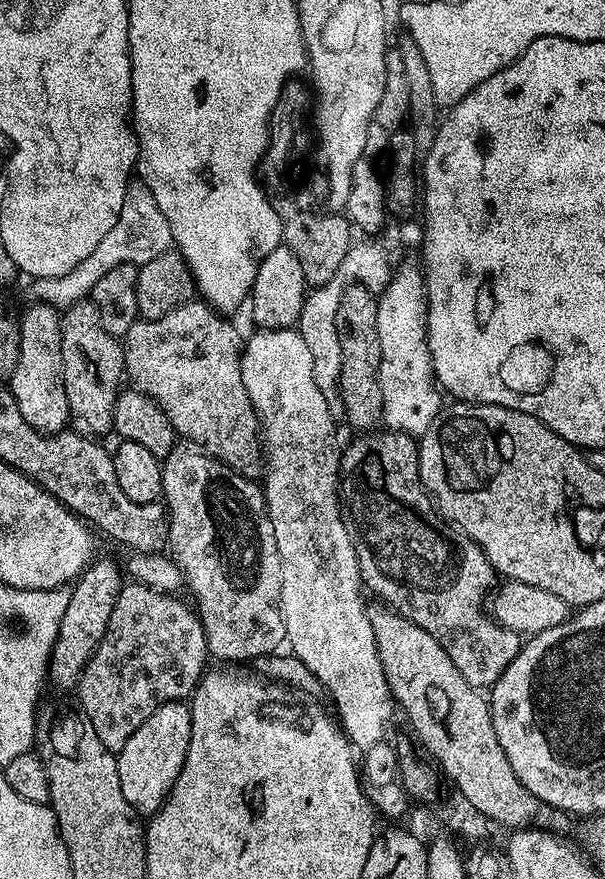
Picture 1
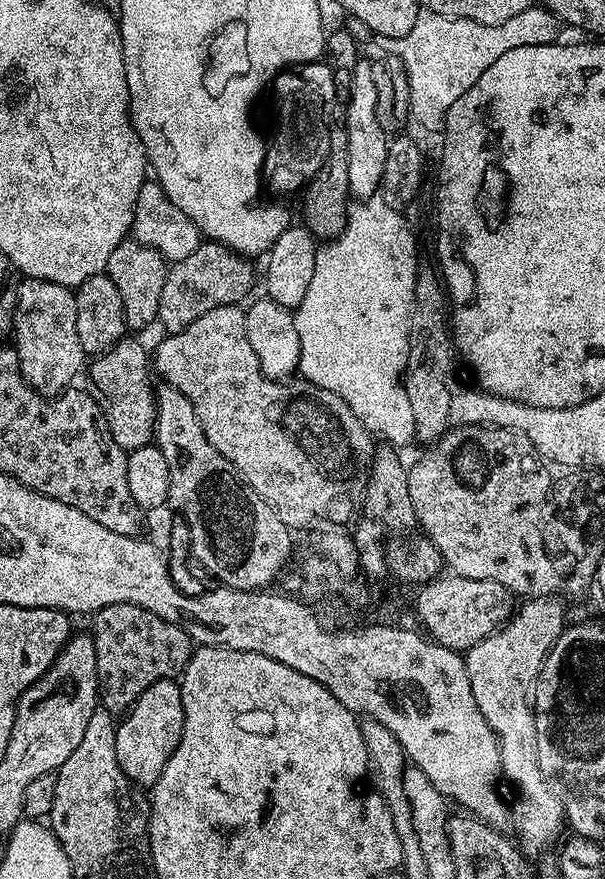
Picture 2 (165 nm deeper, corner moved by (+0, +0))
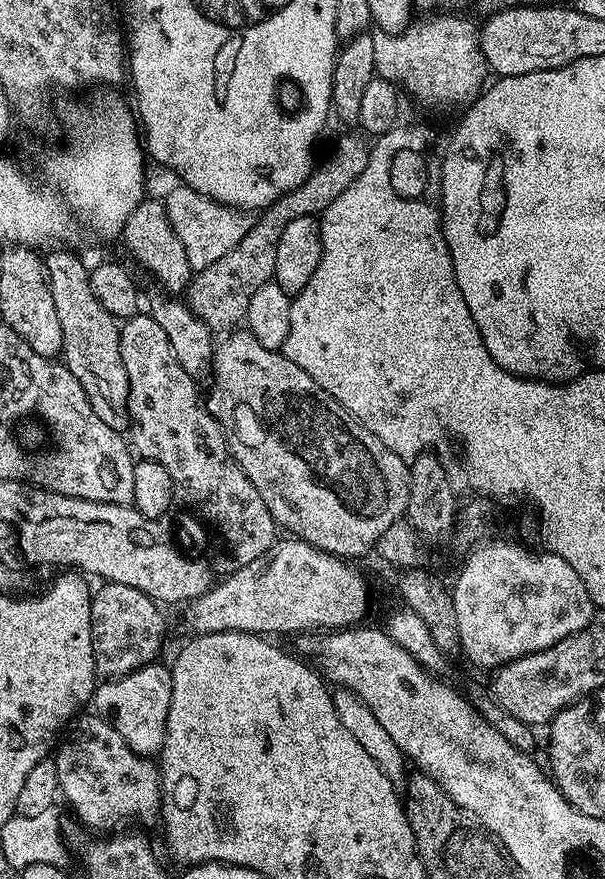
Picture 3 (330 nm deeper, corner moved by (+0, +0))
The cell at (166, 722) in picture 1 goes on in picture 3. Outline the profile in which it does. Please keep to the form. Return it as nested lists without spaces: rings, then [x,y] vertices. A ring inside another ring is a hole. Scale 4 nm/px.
[[[153,662],[143,665],[125,676],[105,679],[92,694],[90,701],[95,715],[103,716],[122,734],[126,746],[145,758],[155,757],[164,748],[166,718],[170,714],[172,669],[167,663]]]

